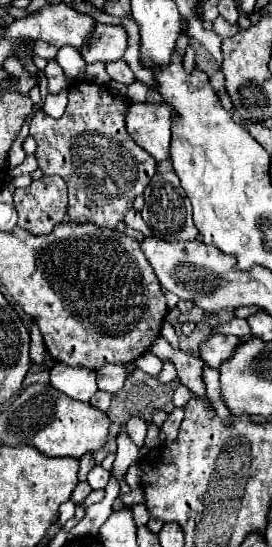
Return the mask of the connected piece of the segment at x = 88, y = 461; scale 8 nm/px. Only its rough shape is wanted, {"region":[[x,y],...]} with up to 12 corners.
{"region":[[92,454],[80,458],[78,478],[84,480],[94,466]]}

